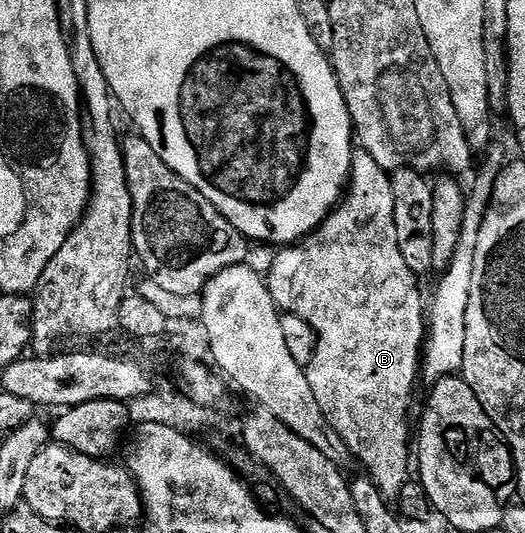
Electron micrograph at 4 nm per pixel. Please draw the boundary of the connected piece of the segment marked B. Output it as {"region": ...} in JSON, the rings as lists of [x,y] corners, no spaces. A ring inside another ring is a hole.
{"region":[[[364,152],[354,153],[353,167],[349,173],[349,184],[336,208],[323,219],[320,226],[313,230],[306,238],[292,243],[280,251],[281,254],[273,262],[273,267],[267,273],[269,291],[275,300],[278,310],[299,316],[299,320],[307,320],[317,337],[315,356],[311,364],[305,367],[305,375],[311,384],[311,392],[315,392],[315,404],[327,416],[331,428],[343,436],[347,448],[354,459],[366,466],[368,477],[372,478],[379,492],[387,500],[397,500],[401,497],[401,490],[406,482],[410,481],[409,474],[409,429],[411,423],[408,418],[410,402],[414,401],[413,385],[419,382],[419,371],[423,366],[423,347],[427,333],[427,302],[421,299],[421,286],[418,275],[407,268],[403,256],[399,253],[399,232],[395,232],[395,192],[391,192],[391,174],[375,162],[370,154]]]}

